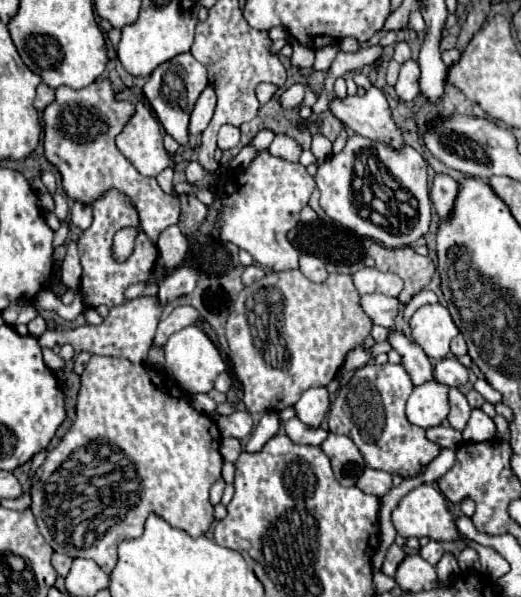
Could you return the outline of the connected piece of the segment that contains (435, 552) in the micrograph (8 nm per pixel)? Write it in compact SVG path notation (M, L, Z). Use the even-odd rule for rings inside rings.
M431 540L427 546L421 546L419 554L421 554L429 564L433 564L433 566L435 566L435 564L441 560L441 556L443 556L443 548L441 548L441 544L439 544L439 542Z

